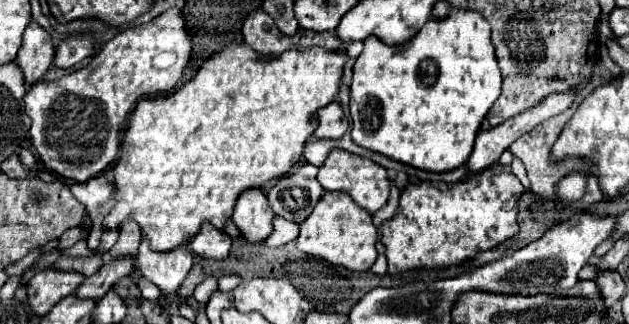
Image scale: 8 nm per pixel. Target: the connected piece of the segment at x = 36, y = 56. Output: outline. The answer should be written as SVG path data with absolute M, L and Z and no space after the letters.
M31 21L23 33L23 43L17 55L17 63L25 73L25 83L33 85L41 81L53 63L55 41L47 29L37 21Z

